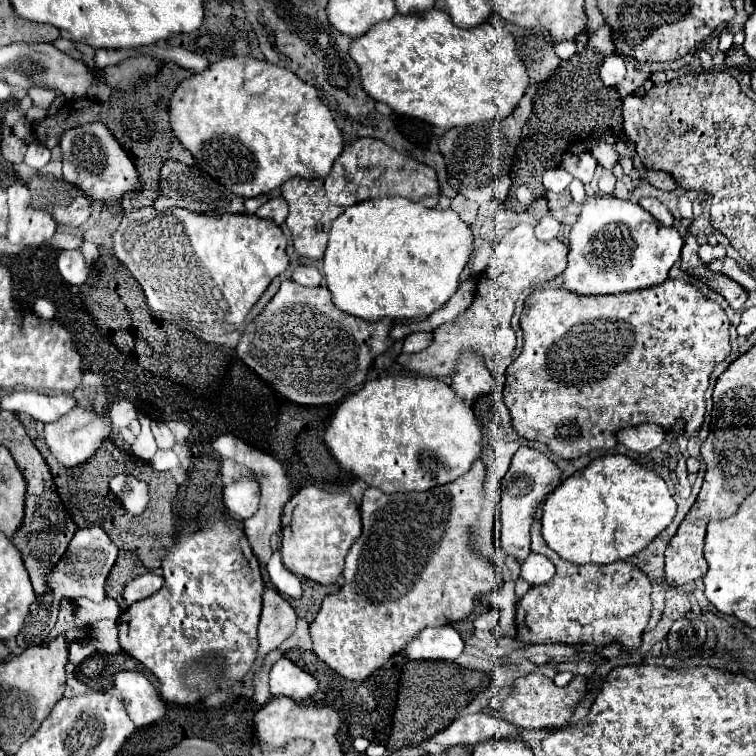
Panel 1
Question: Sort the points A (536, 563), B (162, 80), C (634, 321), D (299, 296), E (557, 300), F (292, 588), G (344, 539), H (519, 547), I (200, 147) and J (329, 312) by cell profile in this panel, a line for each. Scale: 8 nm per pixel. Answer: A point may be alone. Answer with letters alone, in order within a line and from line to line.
A
B
C E
D J
F
G
H
I

